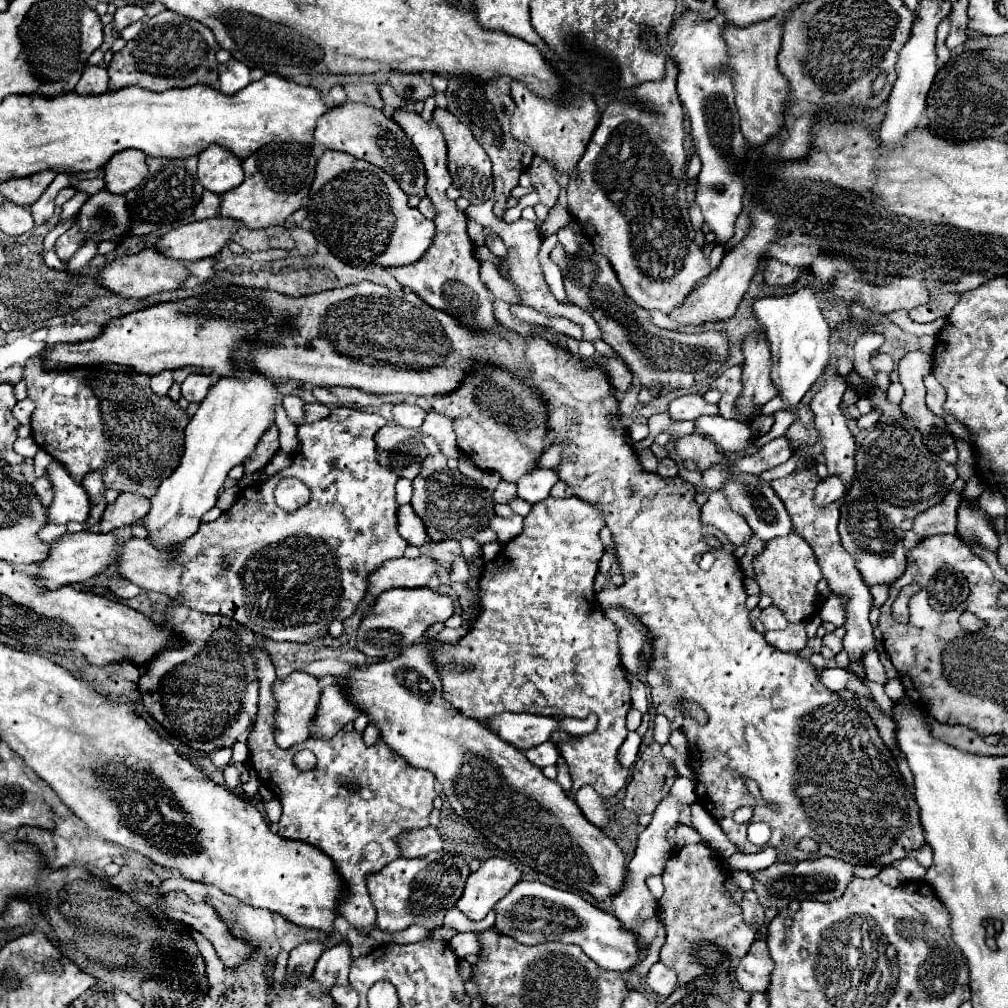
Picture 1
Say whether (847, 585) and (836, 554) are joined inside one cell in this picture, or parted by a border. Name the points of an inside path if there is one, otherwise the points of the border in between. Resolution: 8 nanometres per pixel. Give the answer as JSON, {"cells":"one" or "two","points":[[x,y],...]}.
{"cells":"one","points":[[831,573]]}

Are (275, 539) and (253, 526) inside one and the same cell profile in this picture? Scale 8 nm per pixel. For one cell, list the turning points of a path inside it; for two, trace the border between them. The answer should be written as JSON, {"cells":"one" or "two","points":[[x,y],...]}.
{"cells":"one","points":[[254,533]]}

